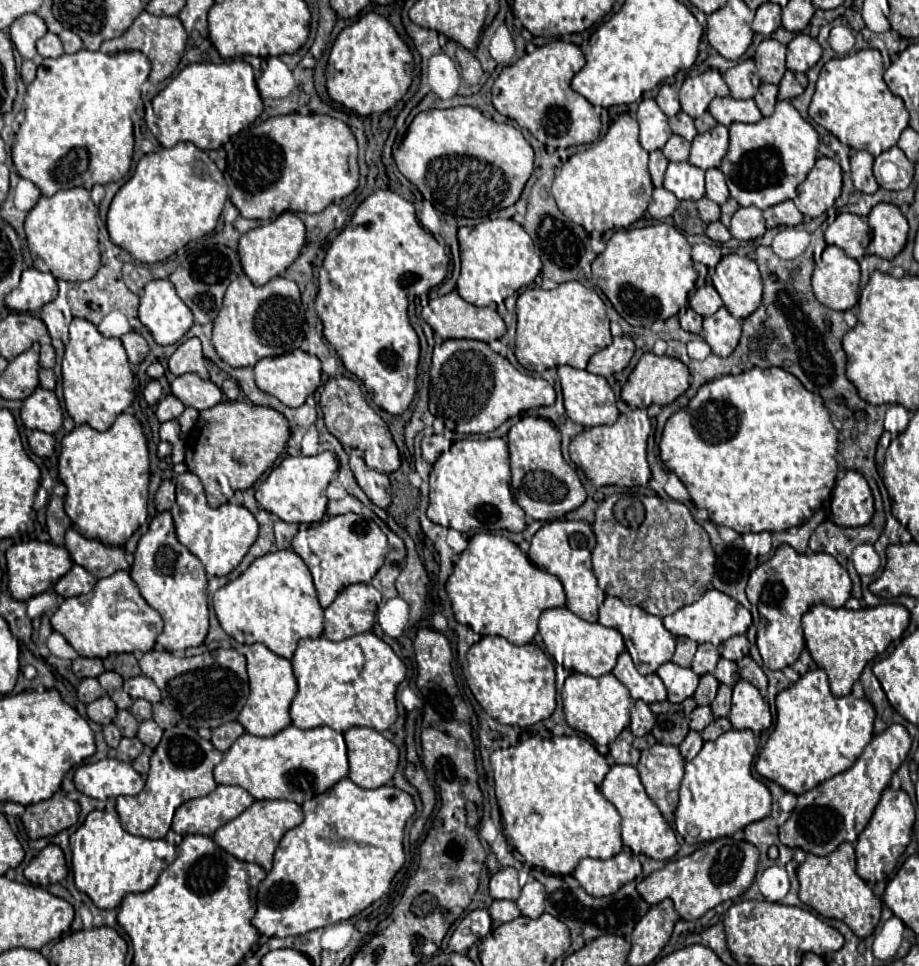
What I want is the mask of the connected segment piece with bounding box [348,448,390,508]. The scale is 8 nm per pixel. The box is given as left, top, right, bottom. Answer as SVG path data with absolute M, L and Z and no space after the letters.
M350 448L348 452L350 458L350 470L354 472L354 478L358 482L358 486L368 494L368 498L386 508L390 504L390 482L388 476L378 472L376 468L370 468L364 458L362 458L362 450L360 448Z

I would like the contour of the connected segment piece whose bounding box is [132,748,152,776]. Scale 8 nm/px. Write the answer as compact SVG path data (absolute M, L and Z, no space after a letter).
M144 748L144 752L132 762L132 766L134 766L134 770L138 772L138 774L142 774L142 776L146 776L148 774L148 768L150 768L150 754L152 754L152 750L150 748Z

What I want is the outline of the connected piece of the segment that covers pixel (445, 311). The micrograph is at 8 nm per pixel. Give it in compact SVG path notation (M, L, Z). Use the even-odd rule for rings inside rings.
M454 290L446 296L434 298L428 302L428 306L422 310L422 318L430 324L430 328L440 334L442 338L470 338L470 340L482 340L482 342L492 342L504 336L506 326L500 314L492 307L474 306L468 304L460 298L460 294Z

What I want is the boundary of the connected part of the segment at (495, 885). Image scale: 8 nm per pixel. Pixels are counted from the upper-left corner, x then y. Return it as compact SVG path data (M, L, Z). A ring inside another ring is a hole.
M502 868L490 878L490 896L496 900L516 900L520 894L518 872L514 868Z

